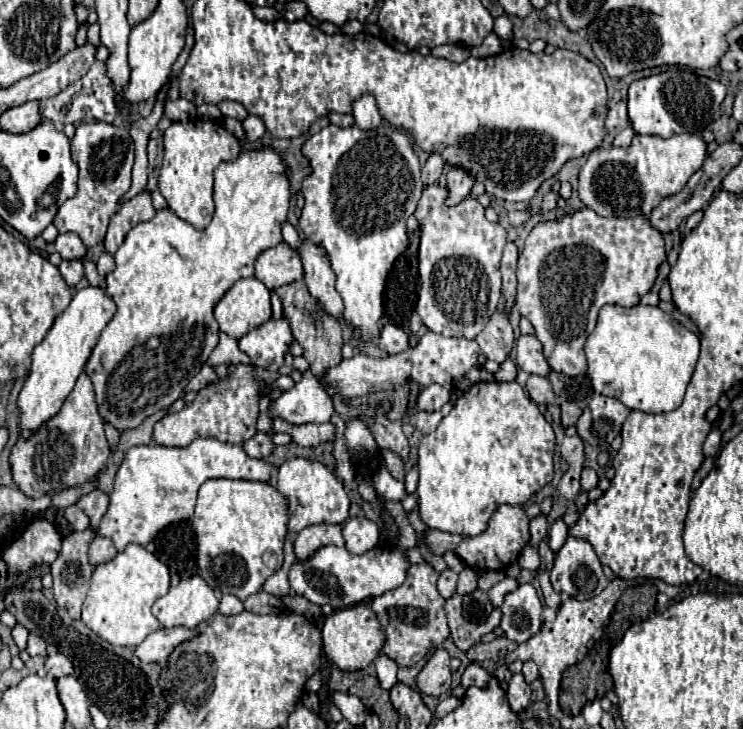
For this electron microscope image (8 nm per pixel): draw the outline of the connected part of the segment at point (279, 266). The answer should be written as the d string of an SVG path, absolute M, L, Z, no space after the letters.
M285 242L261 252L255 260L255 278L261 280L269 290L295 280L303 280L299 254L293 252Z

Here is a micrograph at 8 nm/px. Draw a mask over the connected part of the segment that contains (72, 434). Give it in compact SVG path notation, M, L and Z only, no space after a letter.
M81 374L59 414L45 422L29 440L19 438L11 452L13 482L29 498L55 496L71 486L91 480L107 462L111 450L103 434L103 420L97 412L93 384Z

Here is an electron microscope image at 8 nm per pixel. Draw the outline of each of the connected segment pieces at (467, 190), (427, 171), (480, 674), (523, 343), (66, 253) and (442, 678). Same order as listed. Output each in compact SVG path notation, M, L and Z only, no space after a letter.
M449 168L447 172L447 188L449 188L449 198L447 204L457 204L463 198L467 198L471 194L473 188L473 176L471 172L465 172L465 168Z
M431 154L429 160L427 160L425 166L423 166L423 172L421 172L423 182L425 182L425 184L433 184L433 182L437 182L439 176L443 174L443 166L445 166L445 162L441 160L441 156Z
M469 664L463 678L461 678L461 686L469 688L469 686L477 686L477 688L487 688L489 686L489 676L491 672L481 668L479 664Z
M519 336L517 338L517 366L521 366L529 374L547 376L551 372L547 360L543 358L543 346L535 336Z
M73 232L59 234L55 240L55 248L63 260L83 260L87 254L85 244L81 244L81 238Z
M439 648L425 668L417 676L417 688L419 692L427 696L441 696L447 694L451 688L451 670L449 670L449 654L445 648Z

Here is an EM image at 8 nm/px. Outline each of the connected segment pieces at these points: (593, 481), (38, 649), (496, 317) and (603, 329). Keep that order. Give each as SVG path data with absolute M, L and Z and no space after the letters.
M583 468L583 472L581 472L581 488L583 490L593 490L593 488L597 488L597 474L595 474L595 470L593 468Z
M29 632L29 640L27 640L27 652L31 654L31 656L43 656L43 654L47 654L47 650L45 650L45 640L41 638L41 636L33 636L33 632Z
M501 306L491 316L489 324L475 340L489 360L503 362L509 356L509 352L513 348L513 328L511 328L505 312L501 312Z
M605 304L599 312L597 328L585 342L585 354L589 364L587 376L597 394L617 398L631 410L661 414L661 412L675 410L683 402L685 388L691 380L691 374L699 358L699 338L697 334L687 330L681 322L673 320L657 306L621 308L621 306Z

